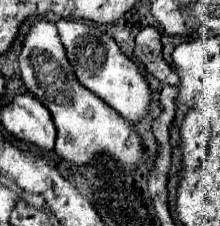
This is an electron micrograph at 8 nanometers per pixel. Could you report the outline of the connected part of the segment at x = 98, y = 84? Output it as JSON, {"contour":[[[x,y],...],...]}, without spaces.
{"contour":[[[58,20],[56,26],[80,84],[90,88],[96,96],[100,96],[106,104],[110,104],[116,112],[120,112],[128,122],[138,124],[140,120],[144,120],[146,114],[150,112],[152,90],[144,74],[138,70],[138,66],[120,52],[118,44],[112,38],[108,38],[102,30],[92,28],[84,22]]]}

